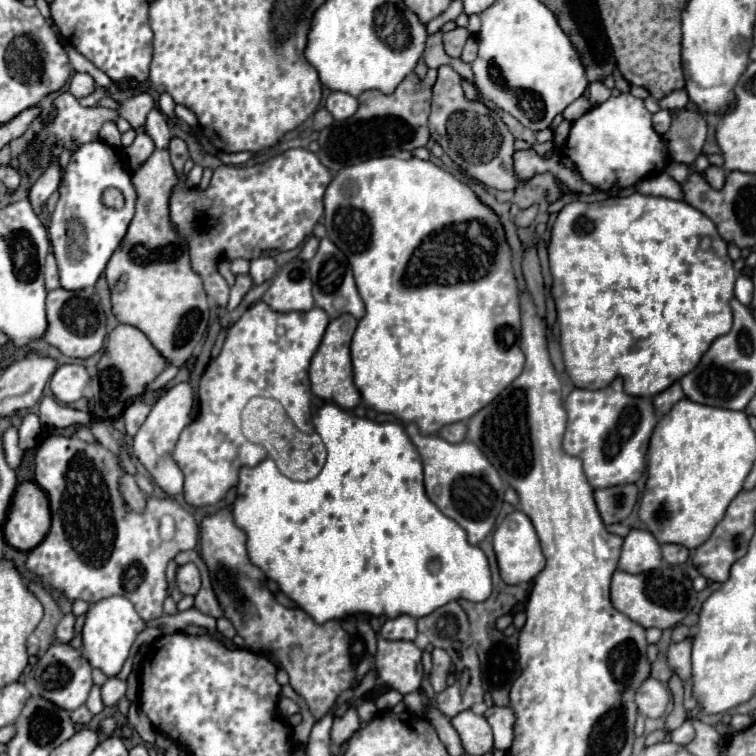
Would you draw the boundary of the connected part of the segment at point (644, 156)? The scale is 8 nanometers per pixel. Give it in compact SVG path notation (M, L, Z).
M632 94L608 98L604 104L594 106L572 122L564 154L576 164L582 178L600 190L608 190L614 184L632 186L638 180L660 172L664 160L668 160L668 146L662 136L654 132L650 116L644 102Z

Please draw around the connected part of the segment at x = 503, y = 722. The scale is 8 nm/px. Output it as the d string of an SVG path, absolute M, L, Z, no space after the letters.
M492 706L484 712L484 718L488 720L488 724L494 732L494 750L508 750L512 744L514 712L510 708Z

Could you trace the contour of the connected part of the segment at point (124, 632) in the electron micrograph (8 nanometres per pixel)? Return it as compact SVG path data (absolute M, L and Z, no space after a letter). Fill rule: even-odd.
M110 596L108 600L100 600L90 606L86 614L86 624L82 628L82 646L90 666L102 670L106 676L118 676L126 658L130 656L132 644L136 636L146 628L146 622L140 620L132 602L122 596Z

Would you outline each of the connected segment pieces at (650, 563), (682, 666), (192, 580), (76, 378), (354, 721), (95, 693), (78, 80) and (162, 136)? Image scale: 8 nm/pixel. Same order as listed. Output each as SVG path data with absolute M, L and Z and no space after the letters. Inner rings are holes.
M630 530L622 544L618 568L630 574L640 574L654 570L660 564L662 564L662 554L656 538L646 530Z
M686 638L682 642L670 642L666 650L666 662L672 672L676 672L682 680L690 678L690 650L692 650L692 640Z
M184 564L178 568L176 584L182 594L196 594L200 590L200 572L194 564Z
M64 364L54 372L50 380L50 390L60 402L72 404L82 398L82 392L88 382L90 376L82 364Z
M350 706L344 714L334 718L332 724L332 744L334 746L342 746L346 744L346 740L360 728L360 718L354 706Z
M94 686L94 688L90 690L90 696L88 696L88 700L86 700L86 706L88 706L88 710L90 710L92 714L102 712L104 704L102 704L102 698L100 698L100 686Z
M76 72L70 80L70 94L76 96L76 98L82 98L82 96L88 96L92 94L96 88L94 84L94 78L90 74L82 74L82 72Z
M152 110L146 118L146 134L154 140L156 148L168 148L170 140L174 138L172 130L168 128L168 122L160 110Z

